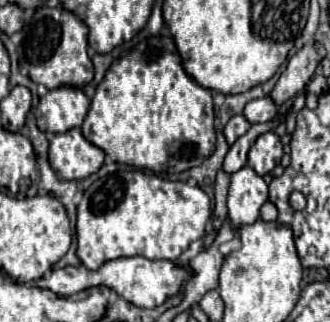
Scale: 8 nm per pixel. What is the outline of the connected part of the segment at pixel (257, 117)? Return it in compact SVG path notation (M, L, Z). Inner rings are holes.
M270 95L262 97L262 99L254 99L246 105L244 109L244 117L250 123L268 123L278 115L278 105L274 103L274 99Z

